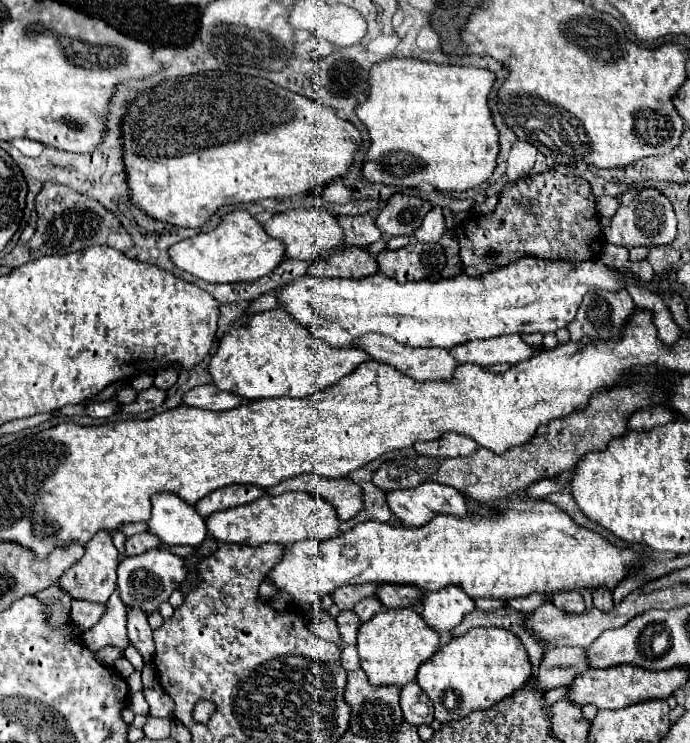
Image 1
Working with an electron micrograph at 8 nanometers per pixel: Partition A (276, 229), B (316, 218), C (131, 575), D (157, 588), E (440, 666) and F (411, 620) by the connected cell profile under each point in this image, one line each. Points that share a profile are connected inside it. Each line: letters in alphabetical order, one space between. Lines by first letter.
A B
C D
E
F

